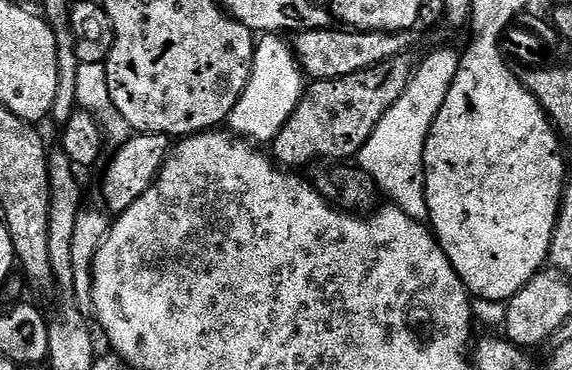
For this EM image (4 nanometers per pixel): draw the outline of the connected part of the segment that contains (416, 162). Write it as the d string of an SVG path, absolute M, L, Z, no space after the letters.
M436 49L421 65L419 62L406 91L402 91L398 103L378 119L378 127L374 127L370 139L366 139L358 158L360 169L374 179L377 190L383 196L385 193L391 204L406 211L412 221L428 221L424 174L426 139L434 127L434 119L438 119L438 111L442 111L442 103L446 103L446 95L450 95L460 58L461 54L452 49Z

